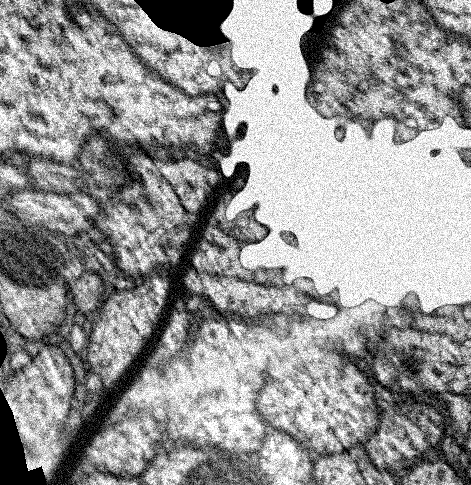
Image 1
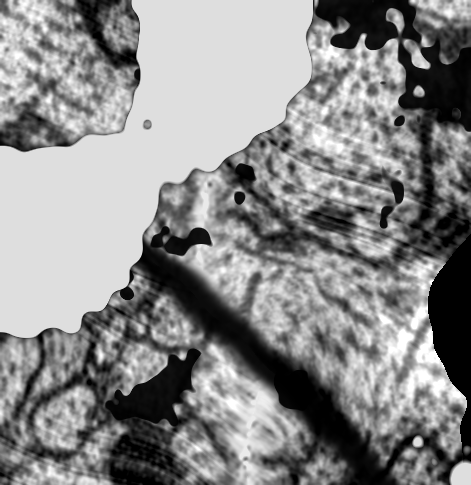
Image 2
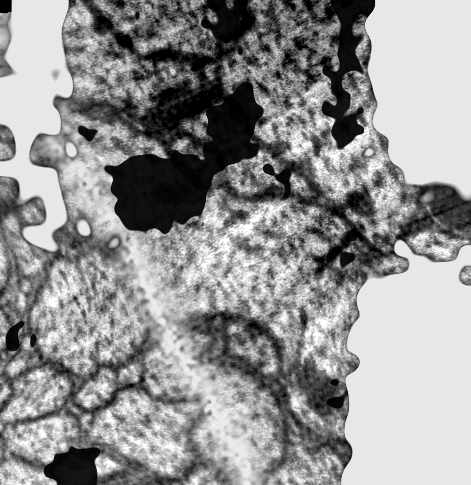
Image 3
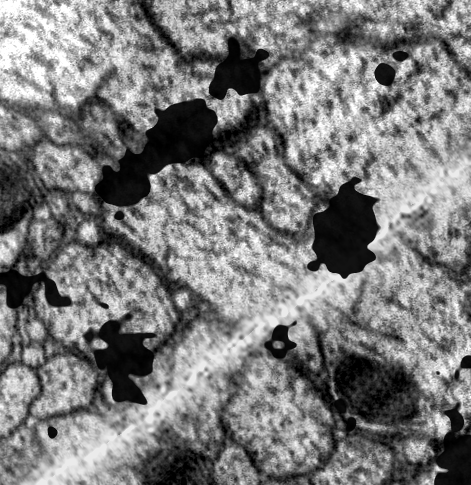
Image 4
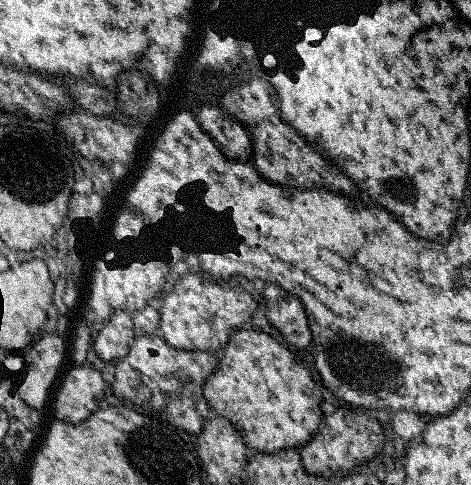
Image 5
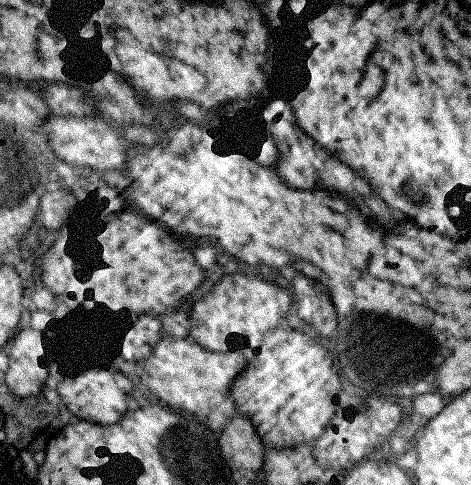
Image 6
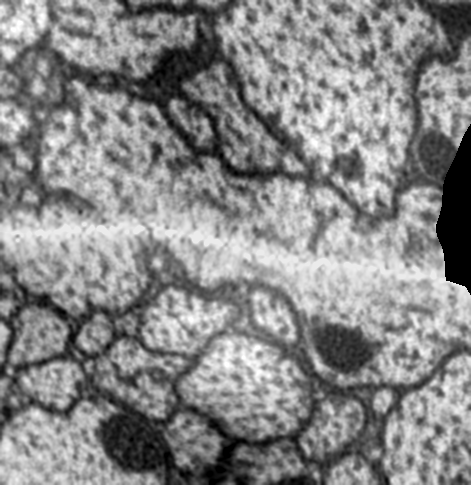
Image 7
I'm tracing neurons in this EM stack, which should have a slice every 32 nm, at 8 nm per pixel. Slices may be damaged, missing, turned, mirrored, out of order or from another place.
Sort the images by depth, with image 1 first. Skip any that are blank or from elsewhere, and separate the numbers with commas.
1, 3, 7, 5, 4, 2, 6

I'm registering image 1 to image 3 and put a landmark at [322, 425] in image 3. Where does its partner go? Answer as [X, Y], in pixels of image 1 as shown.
[414, 387]

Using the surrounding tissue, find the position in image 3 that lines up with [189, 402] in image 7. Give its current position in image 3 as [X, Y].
[207, 456]

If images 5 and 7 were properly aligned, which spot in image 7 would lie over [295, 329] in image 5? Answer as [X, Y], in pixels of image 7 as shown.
[280, 326]

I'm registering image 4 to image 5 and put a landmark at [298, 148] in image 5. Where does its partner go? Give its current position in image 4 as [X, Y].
[302, 193]

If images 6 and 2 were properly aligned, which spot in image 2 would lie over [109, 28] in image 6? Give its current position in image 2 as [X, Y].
[53, 84]

